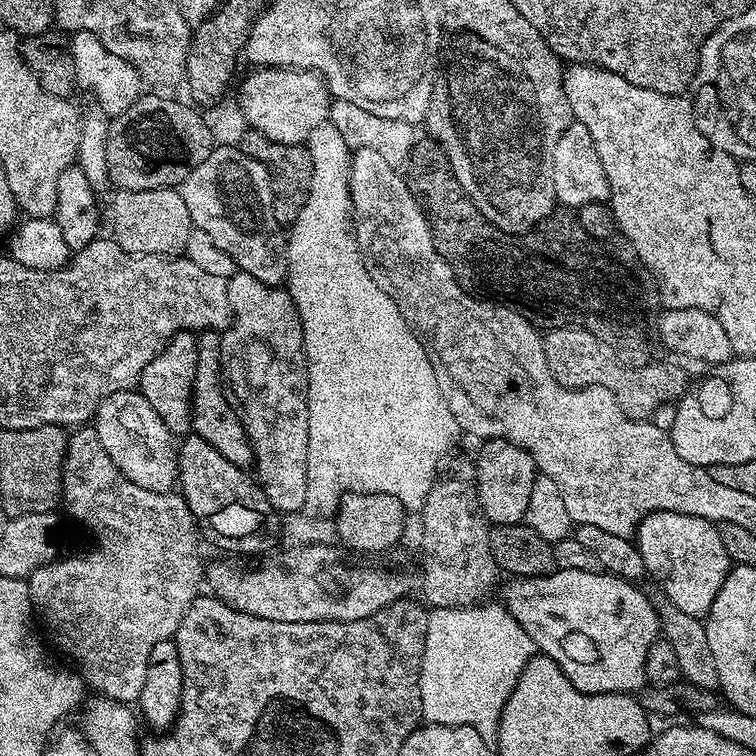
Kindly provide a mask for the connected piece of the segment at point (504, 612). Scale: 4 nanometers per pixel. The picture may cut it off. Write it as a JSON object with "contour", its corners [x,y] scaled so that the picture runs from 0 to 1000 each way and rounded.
{"contour":[[[646,798],[567,808],[556,877],[556,944],[565,956],[624,963],[642,981],[651,981],[664,939],[710,856],[665,798]]]}

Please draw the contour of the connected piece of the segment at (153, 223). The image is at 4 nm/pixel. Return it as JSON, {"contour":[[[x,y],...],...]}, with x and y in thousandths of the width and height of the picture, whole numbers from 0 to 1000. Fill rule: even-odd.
{"contour":[[[231,249],[209,251],[159,251],[148,265],[147,316],[173,339],[220,339],[233,341],[243,333],[257,300],[251,278]]]}

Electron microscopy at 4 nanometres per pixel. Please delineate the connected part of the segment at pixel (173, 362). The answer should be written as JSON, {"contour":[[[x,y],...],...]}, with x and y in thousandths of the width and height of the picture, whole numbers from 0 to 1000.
{"contour":[[[231,439],[224,447],[221,458],[216,460],[188,489],[183,517],[204,537],[209,553],[220,558],[220,569],[225,569],[229,578],[242,579],[254,571],[254,517],[257,516],[257,489],[262,489],[262,458],[265,451],[261,440]]]}

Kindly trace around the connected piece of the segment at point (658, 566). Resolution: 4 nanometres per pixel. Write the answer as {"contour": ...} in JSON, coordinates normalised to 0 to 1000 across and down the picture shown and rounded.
{"contour":[[[866,677],[841,698],[839,718],[849,735],[853,758],[861,762],[862,757],[882,798],[902,807],[902,812],[930,820],[971,746],[960,733],[960,722],[955,722],[951,697],[940,688],[913,680]]]}

